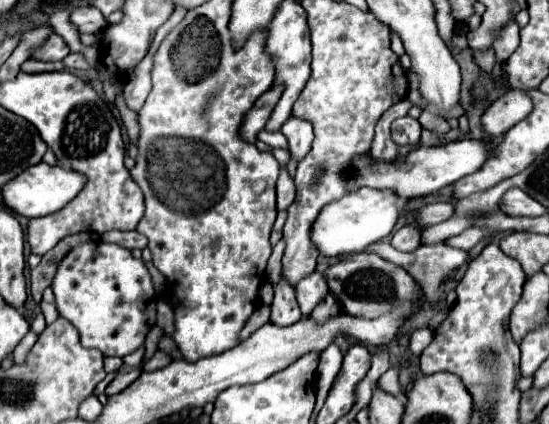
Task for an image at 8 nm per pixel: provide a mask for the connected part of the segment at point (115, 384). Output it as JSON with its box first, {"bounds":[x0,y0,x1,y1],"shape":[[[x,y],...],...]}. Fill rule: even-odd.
{"bounds":[106,368,142,396],"shape":[[[134,368],[134,370],[130,370],[130,372],[126,372],[126,374],[118,374],[110,384],[108,384],[108,388],[106,388],[106,394],[108,396],[114,396],[114,394],[118,394],[118,392],[122,392],[124,388],[128,388],[138,376],[142,374],[142,370],[140,368]]]}

